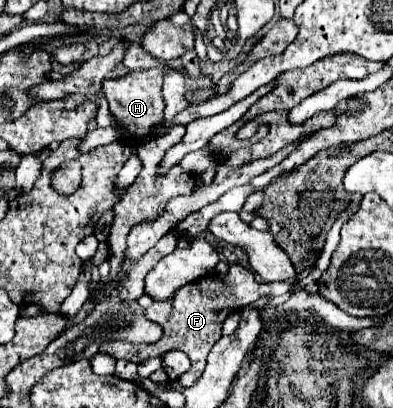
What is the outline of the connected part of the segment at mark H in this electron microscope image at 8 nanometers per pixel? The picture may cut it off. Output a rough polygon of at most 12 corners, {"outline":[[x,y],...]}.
{"outline":[[162,71],[104,79],[120,141],[138,147],[164,123]]}

